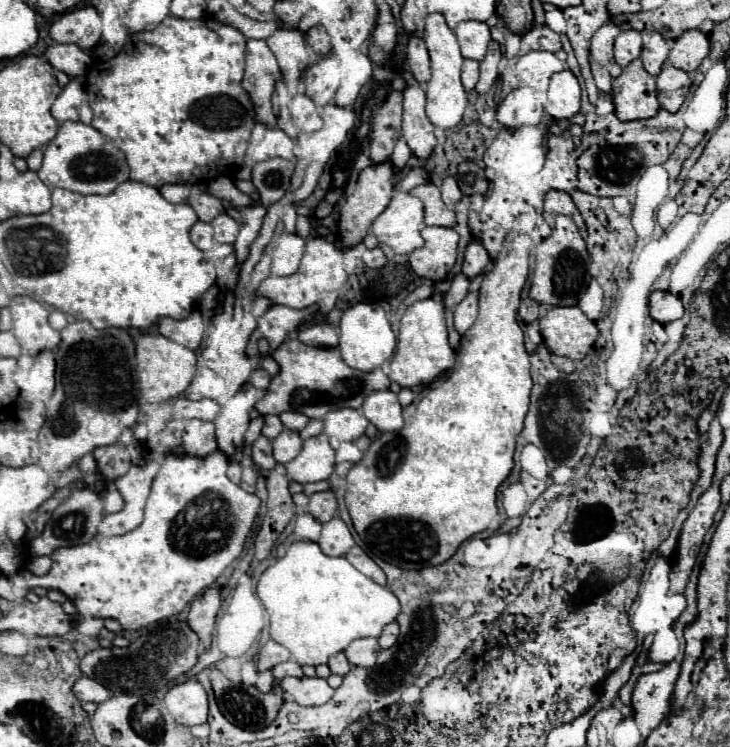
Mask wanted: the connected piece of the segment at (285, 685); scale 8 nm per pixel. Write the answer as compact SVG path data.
M284 677L280 687L288 693L283 696L284 703L296 705L324 705L334 695L334 689L320 677Z

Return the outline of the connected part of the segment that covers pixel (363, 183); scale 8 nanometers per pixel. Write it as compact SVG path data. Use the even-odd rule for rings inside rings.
M380 163L380 165L372 165L366 167L356 183L356 191L352 195L348 195L346 199L342 199L340 207L338 207L338 229L340 229L340 237L342 237L342 245L344 247L352 247L364 241L364 237L370 231L370 225L374 223L374 219L388 207L390 203L390 195L392 195L392 177L394 177L394 167L392 163Z

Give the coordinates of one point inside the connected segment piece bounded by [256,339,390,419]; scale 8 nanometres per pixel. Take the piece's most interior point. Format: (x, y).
(313, 380)

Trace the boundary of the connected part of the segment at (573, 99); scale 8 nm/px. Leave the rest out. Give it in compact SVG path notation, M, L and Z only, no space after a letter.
M566 69L554 73L548 87L546 113L554 119L570 119L580 111L580 85L578 79Z

